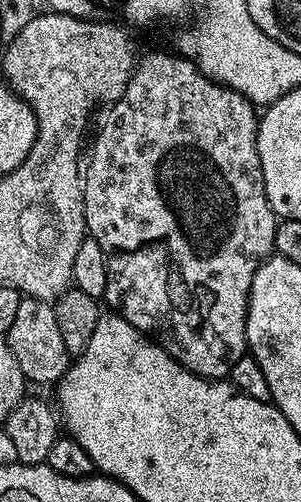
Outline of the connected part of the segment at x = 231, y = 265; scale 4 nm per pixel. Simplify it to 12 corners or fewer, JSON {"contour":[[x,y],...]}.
{"contour":[[140,56],[83,167],[104,302],[225,379],[279,216],[259,115]]}

